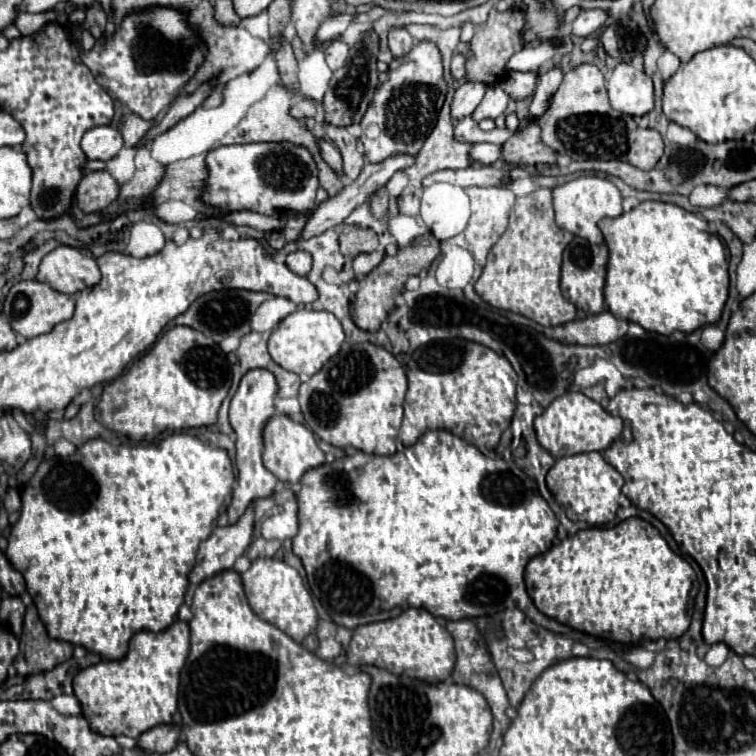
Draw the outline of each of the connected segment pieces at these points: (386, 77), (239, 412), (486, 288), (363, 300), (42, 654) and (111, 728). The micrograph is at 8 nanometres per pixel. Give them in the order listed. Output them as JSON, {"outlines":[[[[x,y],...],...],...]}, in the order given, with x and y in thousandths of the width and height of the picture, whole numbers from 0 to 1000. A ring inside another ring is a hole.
{"outlines":[[[[548,54],[545,65],[532,73],[532,75],[521,75],[513,86],[511,97],[500,99],[500,115],[495,120],[495,128],[487,139],[487,147],[476,163],[479,168],[479,192],[481,192],[481,205],[489,216],[503,216],[524,202],[534,202],[534,205],[553,205],[556,194],[561,192],[561,184],[566,184],[566,179],[571,176],[577,160],[579,160],[579,149],[587,139],[593,123],[593,110],[587,107],[587,89],[585,89],[585,70],[579,65],[579,60],[574,54]]],[[[328,491],[320,499],[312,522],[307,525],[304,560],[307,560],[310,573],[312,573],[315,642],[310,647],[310,657],[307,657],[307,665],[302,671],[302,694],[310,694],[323,681],[328,668],[339,665],[341,660],[352,660],[352,657],[362,655],[362,644],[365,644],[368,634],[365,634],[362,626],[357,626],[347,615],[347,594],[349,594],[347,567],[349,567],[352,557],[365,546],[362,525],[365,525],[365,501],[357,491]]],[[[712,250],[696,261],[683,261],[675,298],[648,329],[646,348],[635,369],[627,374],[630,388],[651,406],[688,414],[720,433],[759,425],[762,406],[749,398],[741,385],[743,332],[754,319],[757,311],[733,295],[728,250]]],[[[563,308],[558,313],[550,313],[540,327],[532,327],[524,337],[508,340],[503,351],[497,351],[487,364],[481,364],[476,369],[476,382],[474,382],[471,396],[466,401],[466,422],[468,422],[468,427],[481,438],[500,438],[505,425],[521,409],[521,396],[534,385],[537,369],[545,366],[545,364],[553,364],[558,356],[566,356],[569,348],[579,337],[582,337],[579,319],[571,313],[571,308]]],[[[45,798],[34,803],[32,835],[26,840],[26,864],[19,874],[19,882],[29,896],[71,885],[77,877],[85,877],[95,869],[95,858],[98,856],[93,851],[63,843]]],[[[230,821],[212,837],[183,835],[172,845],[172,858],[164,872],[135,874],[108,885],[98,896],[95,909],[119,964],[140,975],[167,972],[180,978],[201,962],[222,959],[235,930],[238,885],[251,858],[249,845],[251,835],[243,821]]]]}

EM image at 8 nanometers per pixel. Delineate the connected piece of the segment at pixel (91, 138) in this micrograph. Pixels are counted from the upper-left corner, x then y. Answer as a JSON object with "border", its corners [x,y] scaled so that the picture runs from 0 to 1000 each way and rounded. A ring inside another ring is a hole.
{"border":[[[124,168],[116,173],[108,184],[108,197],[116,210],[132,210],[146,213],[156,205],[156,200],[164,194],[161,176],[153,168]]]}

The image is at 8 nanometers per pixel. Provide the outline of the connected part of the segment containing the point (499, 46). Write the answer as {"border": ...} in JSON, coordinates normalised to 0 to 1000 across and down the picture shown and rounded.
{"border":[[[651,12],[648,20],[646,20],[646,28],[638,30],[630,38],[630,44],[622,54],[619,83],[616,83],[616,104],[632,107],[632,110],[640,110],[640,112],[664,110],[672,99],[672,91],[669,91],[672,78],[693,62],[690,38],[693,38],[693,17],[688,12],[672,12],[672,15]]]}

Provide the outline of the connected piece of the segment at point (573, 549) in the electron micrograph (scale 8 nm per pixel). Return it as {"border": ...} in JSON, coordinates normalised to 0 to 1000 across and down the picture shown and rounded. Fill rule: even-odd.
{"border":[[[831,687],[812,697],[778,697],[743,713],[696,747],[693,769],[714,811],[810,851],[815,851],[815,845],[841,845],[841,851],[852,851],[902,843],[913,829],[915,798],[923,784],[923,769],[913,745],[894,734],[870,702],[849,687]]]}

